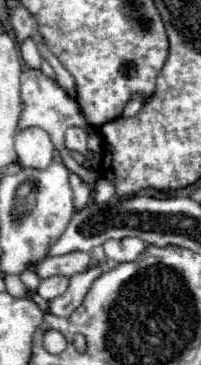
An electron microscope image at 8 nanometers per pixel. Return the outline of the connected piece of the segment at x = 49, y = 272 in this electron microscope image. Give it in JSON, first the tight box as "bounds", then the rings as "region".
{"bounds":[37,252,91,278],"region":[[[71,252],[71,254],[65,254],[65,256],[45,258],[37,266],[37,274],[41,278],[51,278],[51,276],[71,278],[73,274],[87,270],[89,264],[91,264],[91,258],[89,258],[87,252]]]}

